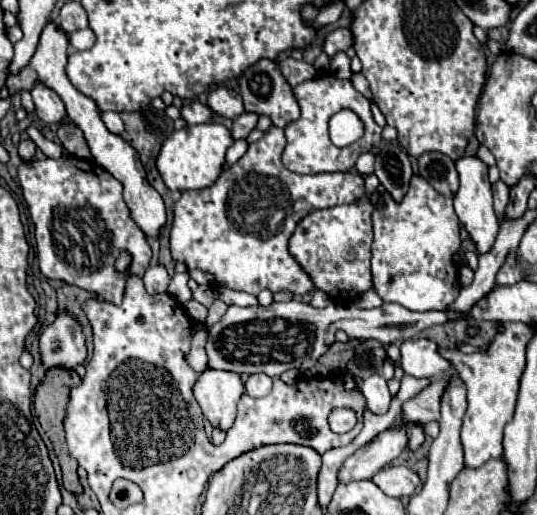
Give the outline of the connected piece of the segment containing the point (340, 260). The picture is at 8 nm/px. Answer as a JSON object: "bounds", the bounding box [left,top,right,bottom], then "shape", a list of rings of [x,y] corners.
{"bounds":[288,175,378,305],"shape":[[[376,175],[364,177],[364,195],[356,203],[318,209],[306,215],[294,229],[288,251],[298,265],[308,273],[316,291],[324,291],[340,305],[354,303],[364,291],[372,289],[370,273],[370,247],[372,247],[372,193],[378,189]]]}

